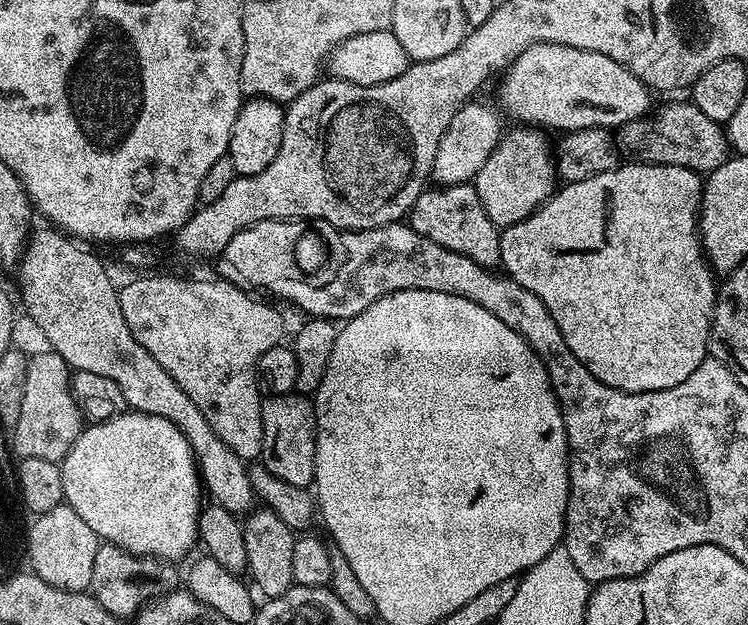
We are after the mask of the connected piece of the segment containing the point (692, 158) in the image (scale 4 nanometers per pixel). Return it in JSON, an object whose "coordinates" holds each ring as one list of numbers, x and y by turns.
{"coordinates":[[684,100,664,104,649,115,623,124,618,129,619,151,633,152,636,155,633,157,644,162,686,166,701,174,710,173,726,163,730,159,730,145,725,129,718,122,706,118,696,104]]}

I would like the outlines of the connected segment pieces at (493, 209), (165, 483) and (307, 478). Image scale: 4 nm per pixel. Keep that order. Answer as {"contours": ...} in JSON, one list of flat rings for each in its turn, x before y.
{"contours":[[[516,126,513,132,505,131,494,154,486,158,486,166,478,170,474,183,482,210,501,230,522,222,522,218,545,204,558,187,554,148,544,136,547,135,535,126]],[[125,410,120,415,109,420,89,423,81,431,80,437,74,442,74,446,68,452,68,455,64,457,60,464,60,469,62,470,64,503,72,507,74,514,81,516,82,522,86,522,86,526,90,526,90,530,94,530,94,534,100,537,103,543,118,546,135,556,154,556,158,560,171,560,173,562,179,561,179,556,186,555,192,547,197,547,199,516,202,509,202,501,200,502,200,492,202,496,202,479,196,458,196,451,192,449,190,442,186,438,186,434,182,434,182,430,178,430,178,426,174,426,174,422,170,422,158,414]],[[297,391,281,396,265,395,260,402,262,410,262,463,274,478,290,482,290,486,308,488,314,481,314,454,316,453,316,405,307,395]]]}

